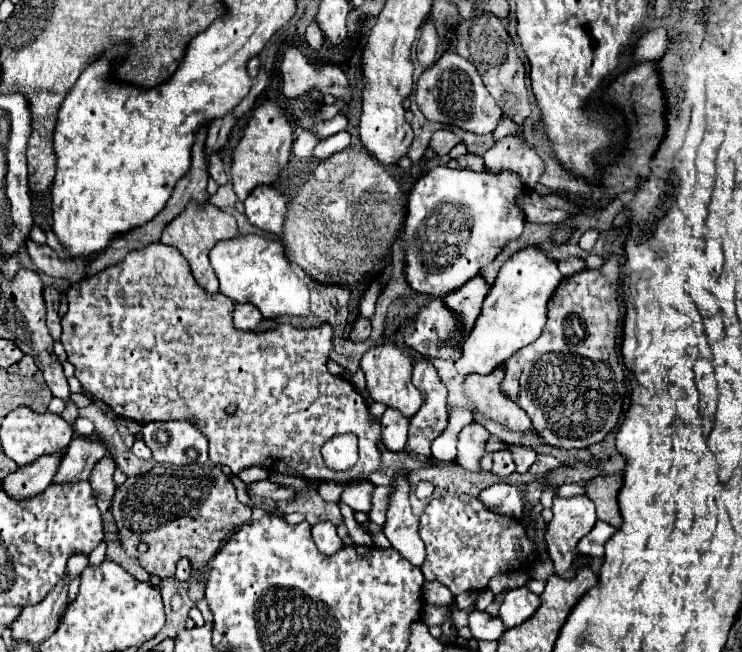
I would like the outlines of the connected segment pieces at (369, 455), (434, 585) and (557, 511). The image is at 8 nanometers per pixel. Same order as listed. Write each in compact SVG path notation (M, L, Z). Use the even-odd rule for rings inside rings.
M160 241L146 245L142 249L134 249L120 263L116 263L92 277L86 277L84 281L78 283L78 295L66 295L66 297L68 297L68 313L62 317L60 343L64 345L64 349L68 353L68 361L76 367L76 379L82 383L84 391L94 395L96 399L102 399L116 415L134 419L138 423L170 421L170 419L194 421L194 425L208 437L210 461L216 465L226 465L232 473L240 473L242 469L258 465L258 467L264 467L274 473L296 475L296 477L312 479L312 481L356 483L356 481L368 479L380 467L380 463L382 463L382 453L380 453L382 423L380 423L380 419L374 419L370 415L370 407L366 405L364 397L356 391L356 387L348 379L344 379L340 375L332 375L328 371L326 363L332 353L332 325L330 323L322 323L320 327L308 327L308 329L300 329L300 327L292 327L292 325L278 325L278 329L268 329L268 331L240 331L232 323L234 301L224 297L222 293L210 295L206 289L202 289L196 283L190 267L188 267L188 261L184 261L184 257L172 245L164 245ZM230 405L236 405L236 413L226 413L226 409ZM340 433L354 433L358 437L358 447L360 447L358 463L350 471L342 471L342 473L328 469L320 455L322 445L330 437L340 435Z
M426 581L424 599L426 599L426 603L432 603L432 605L450 605L454 601L454 595L440 581Z
M576 495L576 497L570 497L570 499L562 499L562 497L554 497L554 505L552 505L552 521L548 523L546 527L546 549L548 549L548 555L550 559L554 561L556 565L556 573L564 579L570 579L574 575L574 569L572 569L572 561L574 557L578 555L576 553L576 543L594 527L594 523L598 521L596 519L596 507L594 503L586 497L586 495Z

